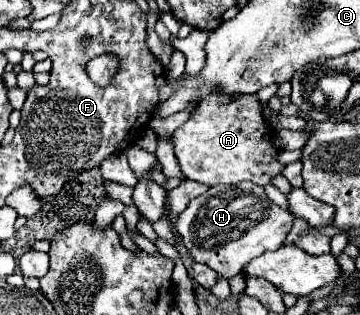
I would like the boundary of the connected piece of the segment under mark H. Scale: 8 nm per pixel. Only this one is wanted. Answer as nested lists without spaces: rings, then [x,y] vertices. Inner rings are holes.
[[[244,181],[242,185],[214,185],[210,187],[202,197],[196,197],[190,201],[188,209],[182,211],[174,223],[174,229],[182,241],[182,245],[190,251],[192,259],[196,263],[204,263],[210,269],[218,273],[218,279],[232,279],[238,273],[244,271],[244,265],[248,265],[254,257],[262,255],[264,251],[274,251],[284,245],[286,235],[292,229],[292,213],[280,209],[276,203],[272,203],[264,187]]]

